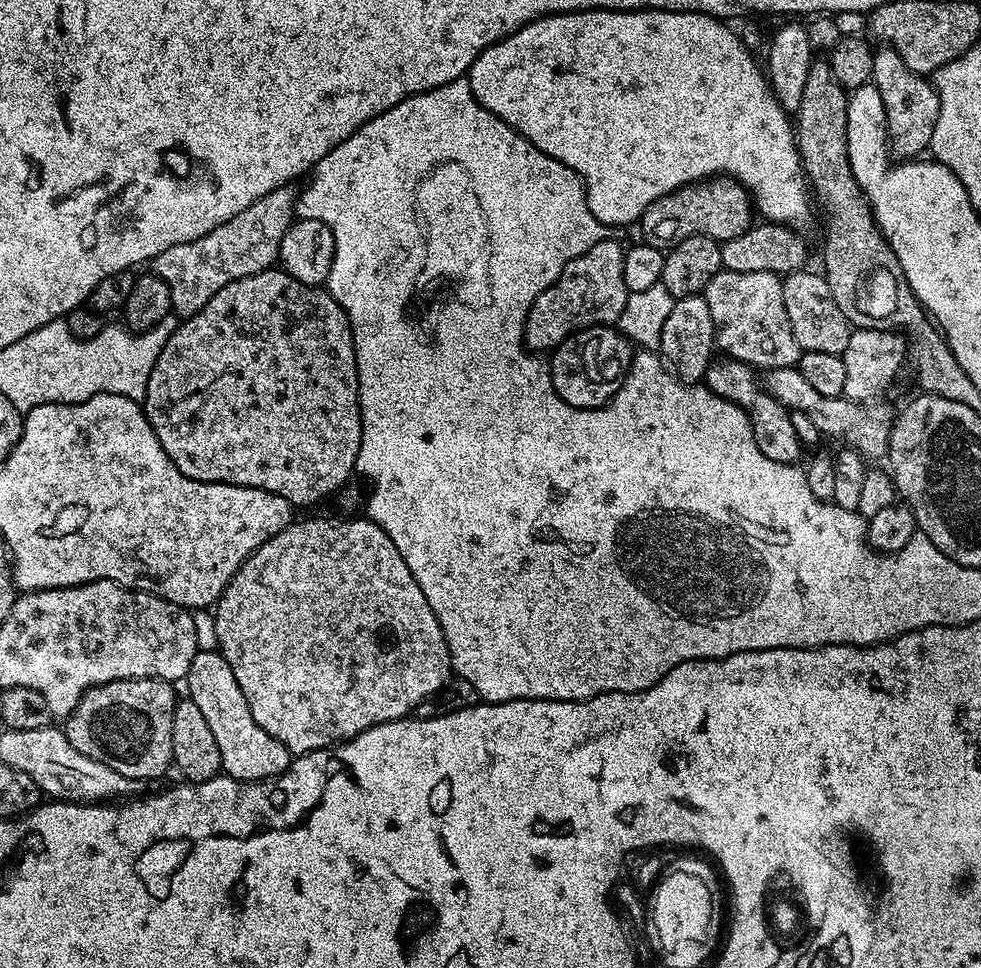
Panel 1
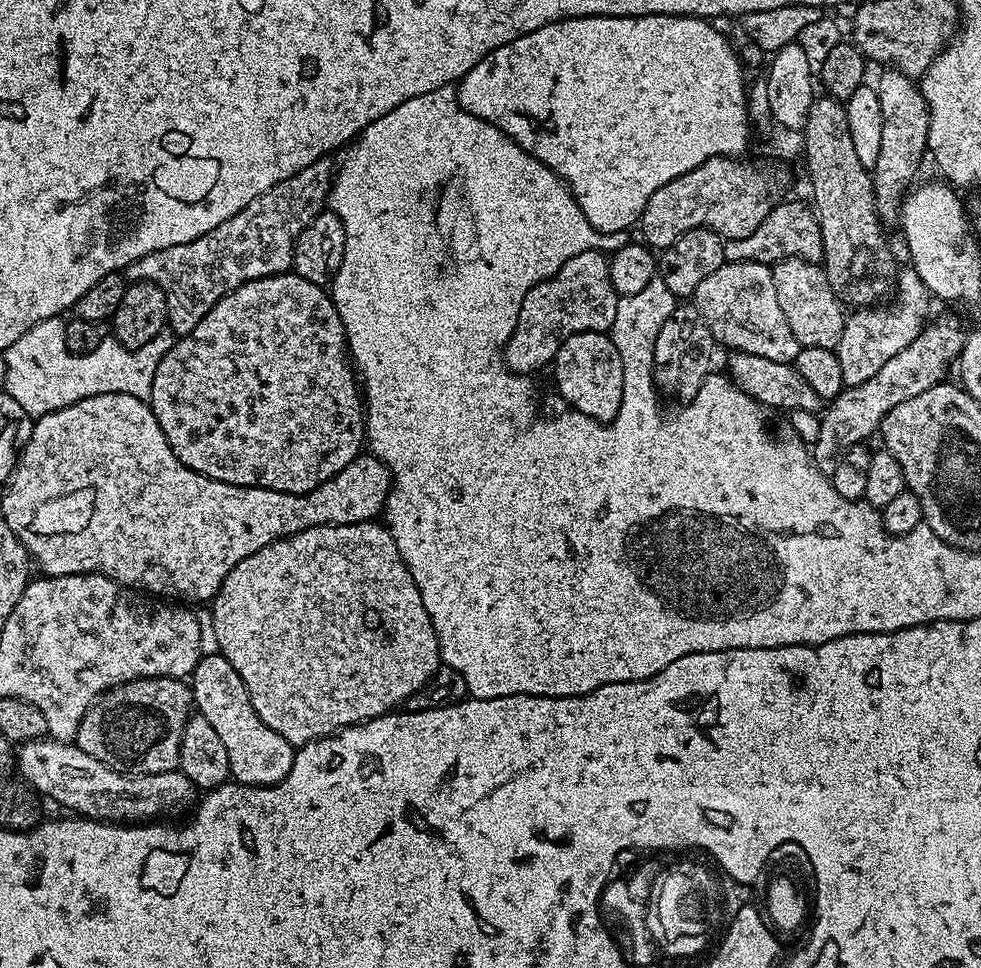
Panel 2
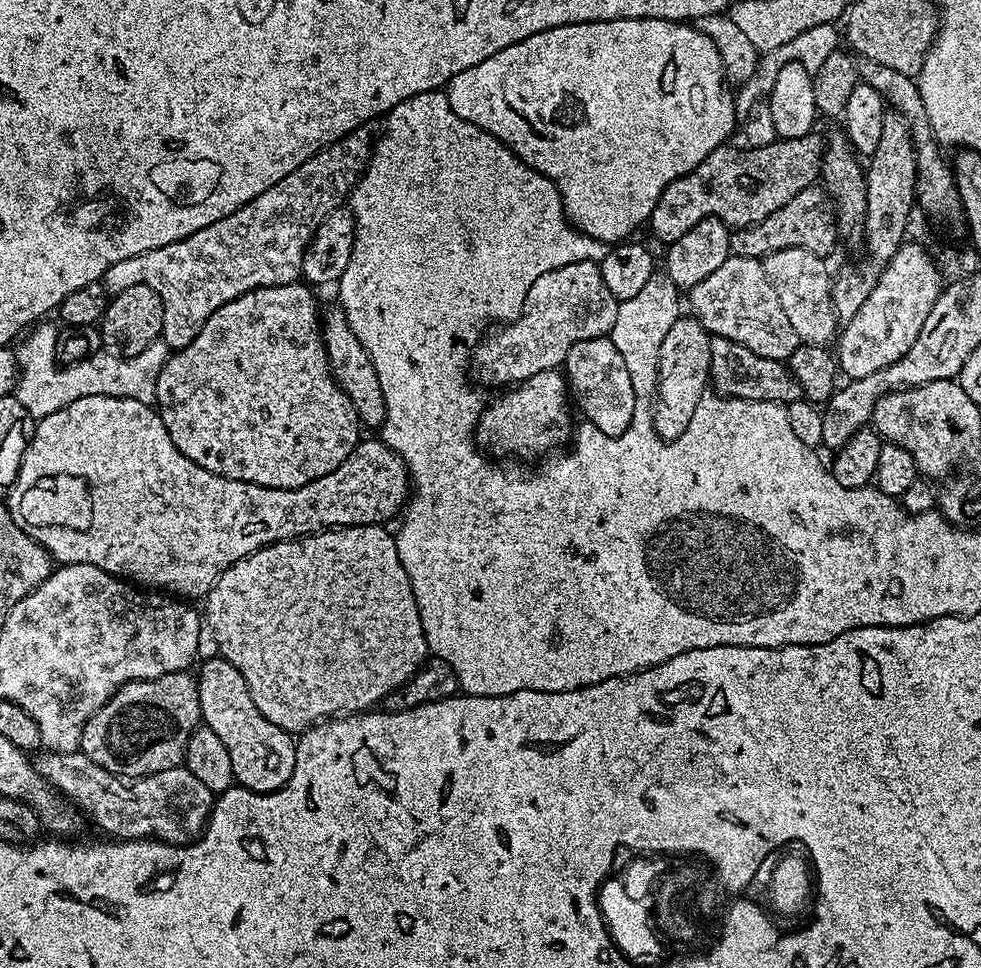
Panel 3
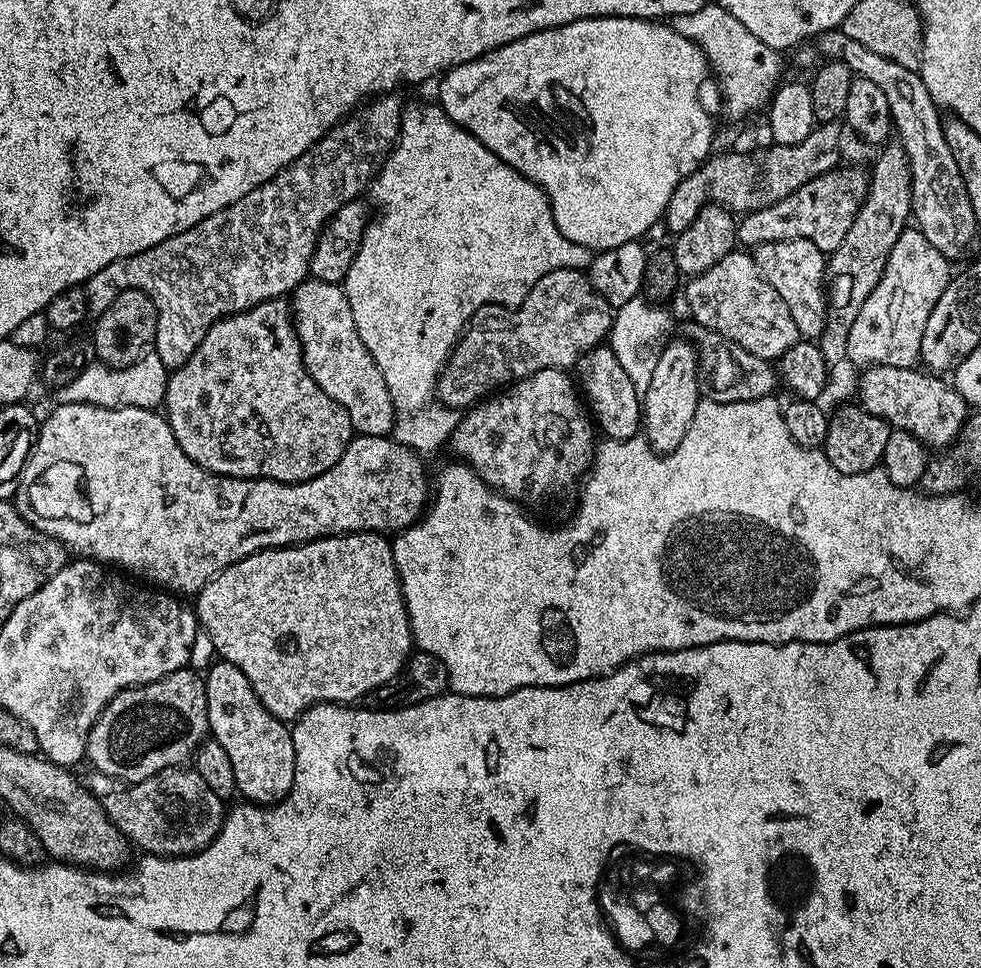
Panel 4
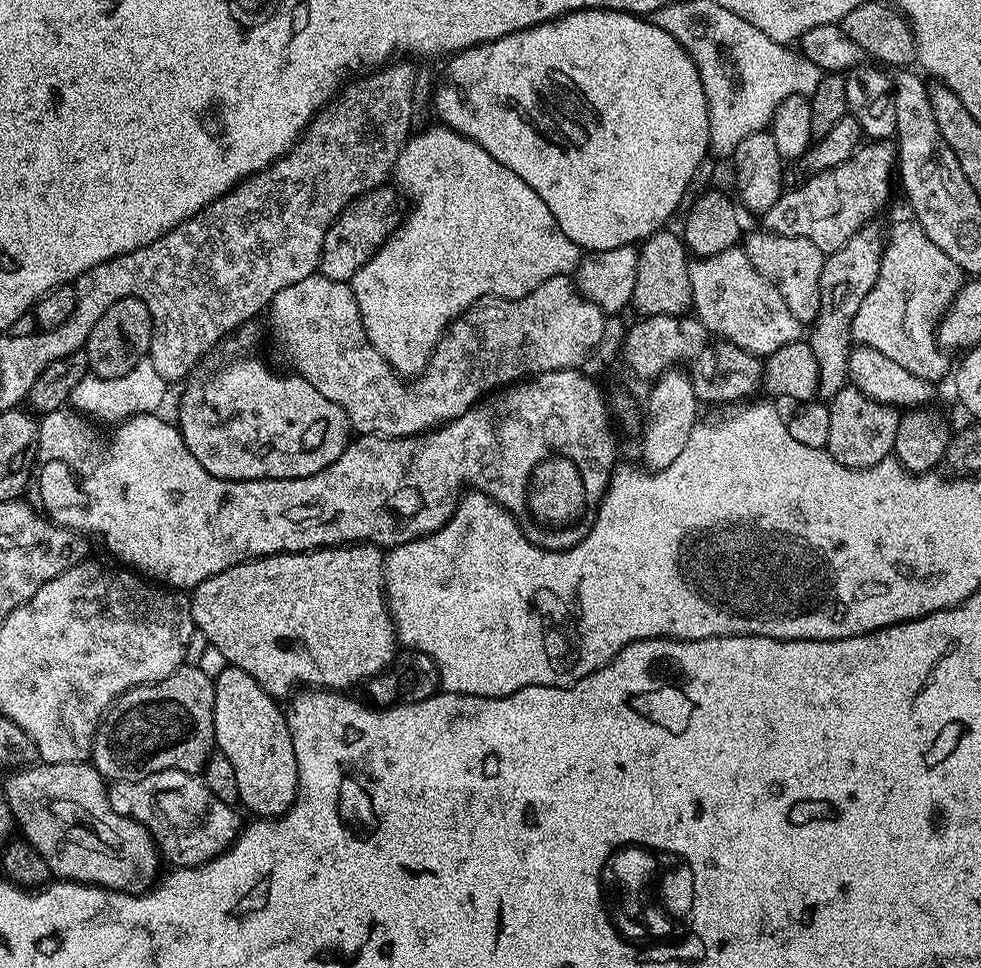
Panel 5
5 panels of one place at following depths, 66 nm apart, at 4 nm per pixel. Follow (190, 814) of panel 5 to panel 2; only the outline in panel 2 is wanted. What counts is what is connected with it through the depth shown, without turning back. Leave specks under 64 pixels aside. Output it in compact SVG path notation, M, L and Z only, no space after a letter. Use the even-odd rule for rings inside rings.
M45 738L42 740L31 740L19 745L14 756L14 764L22 777L23 783L36 791L41 797L53 800L64 808L69 808L69 813L80 818L89 820L103 820L105 822L152 822L157 818L176 818L183 808L191 809L198 800L198 790L186 778L186 774L180 771L163 772L162 774L142 774L141 776L130 776L102 762L98 758L90 758L86 750L82 750L75 742L65 742Z

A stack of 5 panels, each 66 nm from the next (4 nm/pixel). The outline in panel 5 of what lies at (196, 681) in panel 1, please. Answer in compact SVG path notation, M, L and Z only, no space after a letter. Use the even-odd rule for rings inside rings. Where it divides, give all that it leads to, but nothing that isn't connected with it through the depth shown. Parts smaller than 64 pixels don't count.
M224 666L214 676L214 734L219 755L230 758L234 774L238 778L239 803L245 804L256 818L275 818L284 815L296 801L296 791L300 787L300 761L294 754L292 730L283 707L278 705L277 697L271 696L246 670Z

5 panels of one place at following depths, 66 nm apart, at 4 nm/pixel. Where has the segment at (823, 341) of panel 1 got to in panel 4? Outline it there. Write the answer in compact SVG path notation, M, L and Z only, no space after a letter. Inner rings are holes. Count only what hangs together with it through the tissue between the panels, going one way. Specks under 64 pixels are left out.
M787 240L766 242L754 250L758 270L778 290L778 298L786 302L794 326L798 326L801 337L818 338L828 321L828 297L826 295L826 254L809 240Z

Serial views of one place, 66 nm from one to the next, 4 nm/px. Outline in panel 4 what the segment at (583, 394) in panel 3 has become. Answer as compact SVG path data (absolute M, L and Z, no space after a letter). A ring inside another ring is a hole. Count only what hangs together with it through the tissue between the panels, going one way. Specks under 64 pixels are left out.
M615 347L589 348L580 357L578 371L580 371L578 384L582 389L583 399L590 409L590 416L595 427L601 433L604 431L603 435L607 439L614 441L629 440L641 435L642 396L634 386L634 382L630 382L630 374L626 374L626 370L622 370L622 362L618 362Z

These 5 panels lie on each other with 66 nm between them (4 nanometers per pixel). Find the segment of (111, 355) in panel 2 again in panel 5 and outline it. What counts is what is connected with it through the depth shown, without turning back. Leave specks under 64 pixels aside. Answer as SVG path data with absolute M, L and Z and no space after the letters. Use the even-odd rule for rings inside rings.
M145 358L140 360L128 374L123 374L120 378L80 380L78 386L74 386L68 404L75 411L81 414L87 413L89 417L95 418L97 421L119 422L128 419L129 416L147 416L159 413L164 399L168 396L168 388L170 388L169 381L164 380L162 374L158 374L158 370L154 370L152 359Z

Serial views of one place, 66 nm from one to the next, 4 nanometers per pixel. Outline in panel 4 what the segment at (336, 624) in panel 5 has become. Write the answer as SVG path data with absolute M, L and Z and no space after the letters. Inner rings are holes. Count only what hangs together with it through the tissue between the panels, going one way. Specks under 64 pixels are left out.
M347 532L345 536L321 536L319 540L309 540L299 544L293 544L286 548L264 548L261 552L250 554L238 562L234 562L226 570L219 572L213 580L206 582L206 586L195 593L194 611L199 624L208 635L210 643L216 647L216 656L221 660L228 660L254 686L254 694L280 720L295 722L300 715L308 708L316 704L339 704L341 706L351 705L353 702L360 702L367 692L380 688L397 679L408 663L408 657L414 651L412 638L412 627L408 621L406 602L400 585L400 575L394 562L394 550L392 540L387 535L378 532Z

